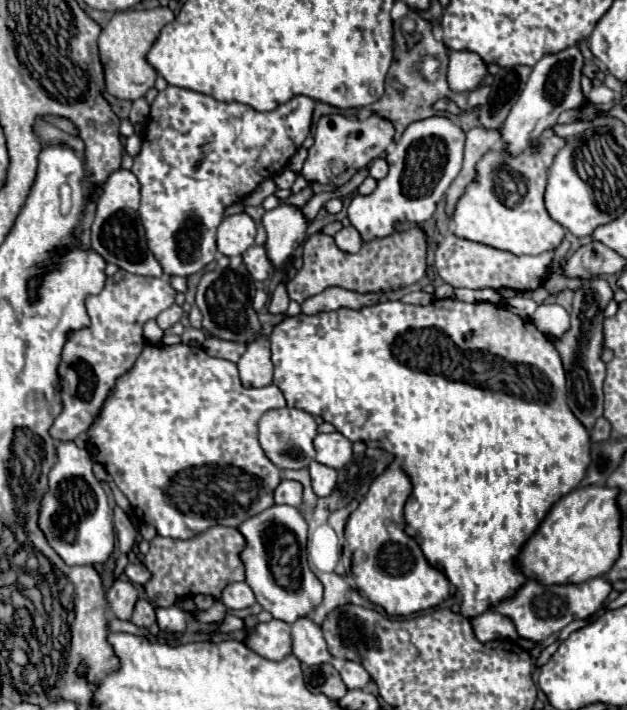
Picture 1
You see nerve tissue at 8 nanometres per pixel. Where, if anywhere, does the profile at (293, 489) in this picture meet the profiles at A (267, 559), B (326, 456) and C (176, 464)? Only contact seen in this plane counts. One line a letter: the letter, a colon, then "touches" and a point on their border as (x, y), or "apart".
A: touches (287, 504)
B: apart
C: touches (274, 491)

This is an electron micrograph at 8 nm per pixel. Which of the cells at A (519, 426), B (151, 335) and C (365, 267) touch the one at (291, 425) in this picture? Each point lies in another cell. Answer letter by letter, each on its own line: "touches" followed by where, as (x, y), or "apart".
A: touches (301, 409)
B: apart
C: apart

